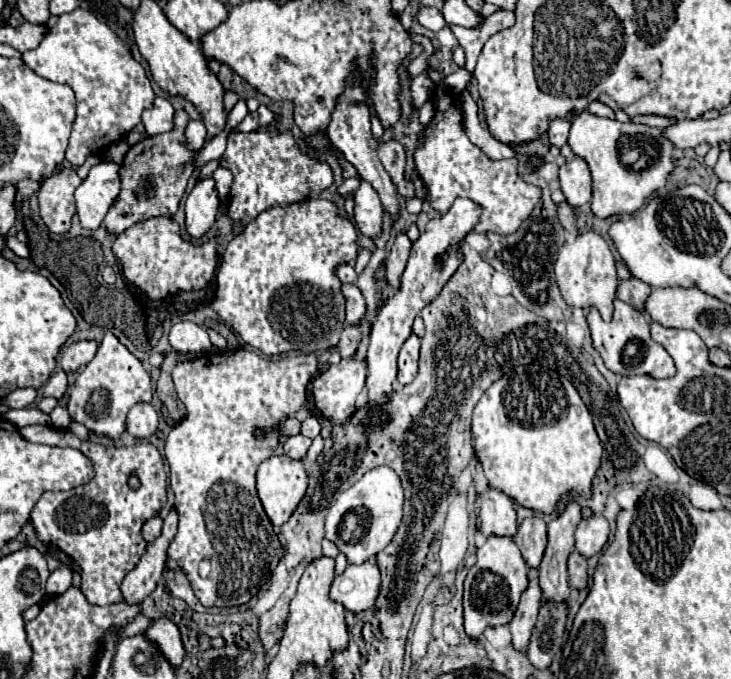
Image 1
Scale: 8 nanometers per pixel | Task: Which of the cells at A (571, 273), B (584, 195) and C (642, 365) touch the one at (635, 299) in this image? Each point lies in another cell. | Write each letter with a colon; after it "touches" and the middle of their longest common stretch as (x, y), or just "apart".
A: touches (616, 287)
B: apart
C: touches (629, 303)

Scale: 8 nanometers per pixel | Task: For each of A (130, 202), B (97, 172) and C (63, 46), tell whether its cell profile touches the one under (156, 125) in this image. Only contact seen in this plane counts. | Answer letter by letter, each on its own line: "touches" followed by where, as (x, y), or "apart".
A: touches (165, 131)
B: apart
C: touches (147, 107)

